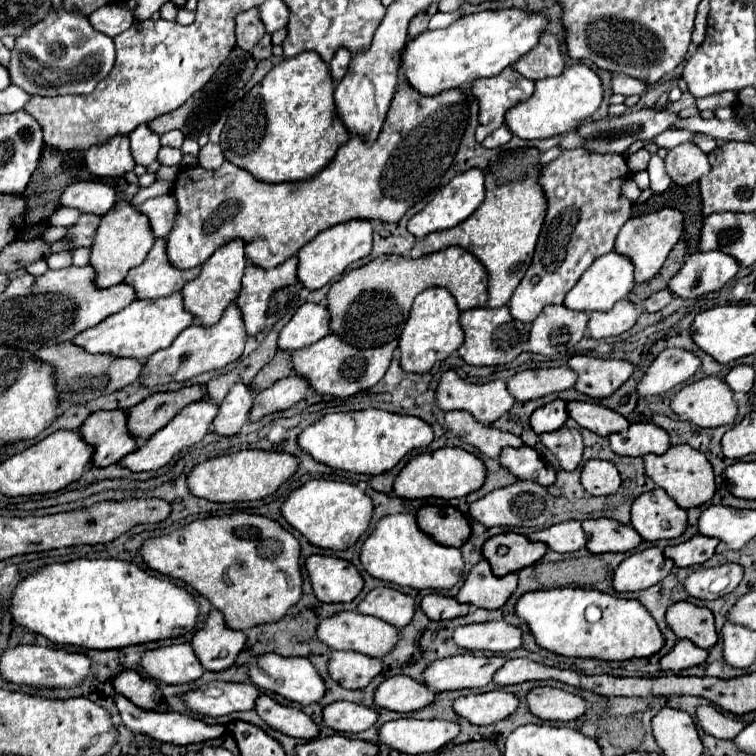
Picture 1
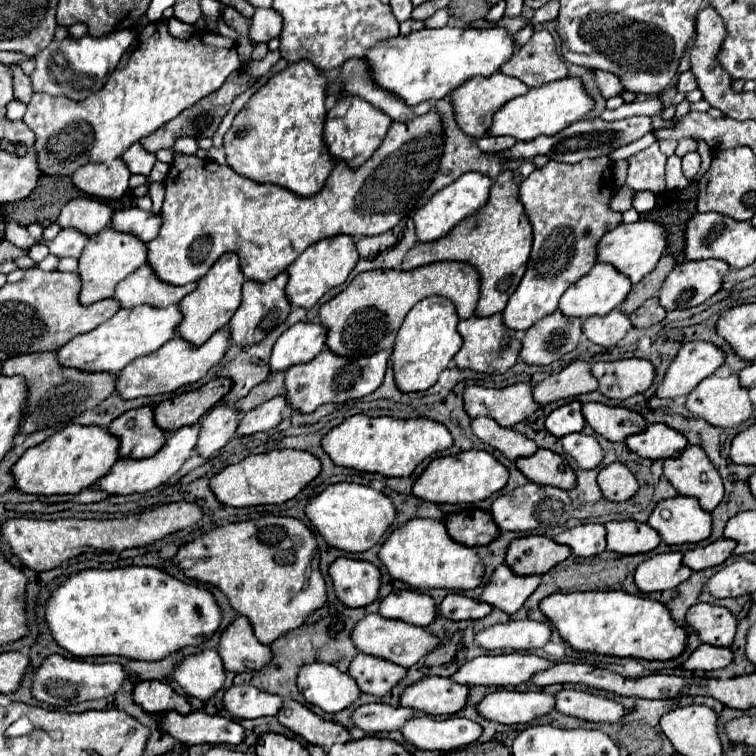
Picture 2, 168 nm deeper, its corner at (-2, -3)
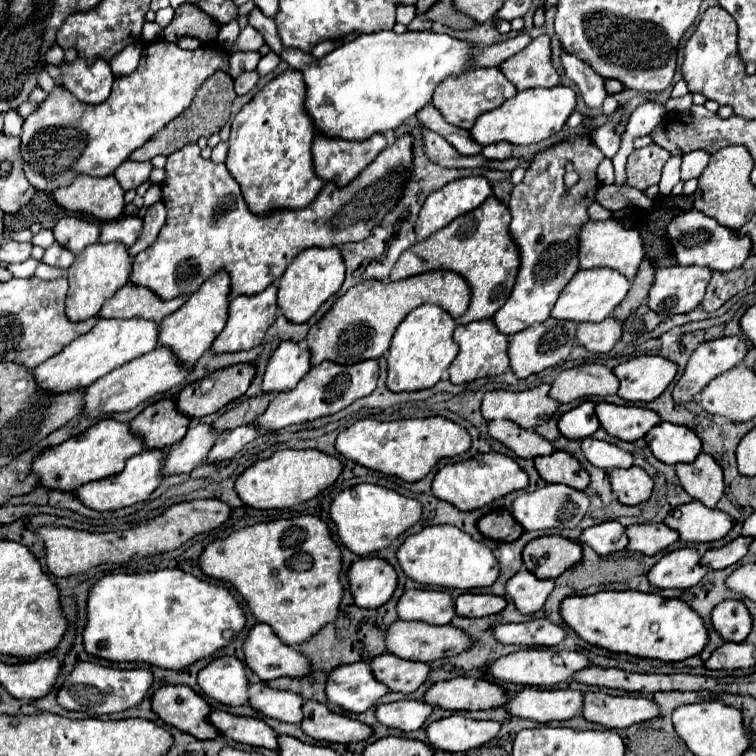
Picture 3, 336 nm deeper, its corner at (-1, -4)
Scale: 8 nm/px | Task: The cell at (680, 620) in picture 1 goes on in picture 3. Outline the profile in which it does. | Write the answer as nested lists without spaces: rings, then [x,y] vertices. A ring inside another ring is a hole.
[[[724,600],[712,610],[712,628],[726,642],[744,642],[752,626],[752,618],[740,600]]]

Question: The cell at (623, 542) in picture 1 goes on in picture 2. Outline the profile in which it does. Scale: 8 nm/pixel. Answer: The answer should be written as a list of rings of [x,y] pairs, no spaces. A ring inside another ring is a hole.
[[[611,521],[607,527],[607,549],[623,555],[649,553],[663,541],[647,523],[637,521]]]

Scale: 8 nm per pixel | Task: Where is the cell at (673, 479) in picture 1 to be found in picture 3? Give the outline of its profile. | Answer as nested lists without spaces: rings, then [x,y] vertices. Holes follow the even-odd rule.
[[[700,452],[692,464],[676,464],[676,476],[680,486],[708,508],[716,508],[718,500],[724,494],[722,468],[710,454]]]

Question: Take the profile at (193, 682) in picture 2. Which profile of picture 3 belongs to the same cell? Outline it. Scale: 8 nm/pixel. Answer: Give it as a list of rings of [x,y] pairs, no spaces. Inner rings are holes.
[[[236,656],[214,658],[198,672],[200,690],[226,706],[240,706],[248,702],[246,666]]]

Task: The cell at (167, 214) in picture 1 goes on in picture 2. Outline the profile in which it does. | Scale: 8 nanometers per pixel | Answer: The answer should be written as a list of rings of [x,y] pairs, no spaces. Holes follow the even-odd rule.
[[[137,207],[115,211],[111,219],[111,227],[121,233],[131,233],[139,237],[143,243],[149,243],[157,237],[161,227],[161,217],[153,215],[149,211],[141,211]]]

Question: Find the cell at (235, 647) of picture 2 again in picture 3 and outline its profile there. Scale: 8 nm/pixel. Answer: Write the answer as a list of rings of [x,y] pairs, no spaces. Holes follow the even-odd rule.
[[[256,622],[250,628],[242,650],[246,666],[264,682],[280,676],[300,678],[310,670],[310,664],[304,660],[304,656],[300,656],[296,648],[282,644],[268,624]]]

